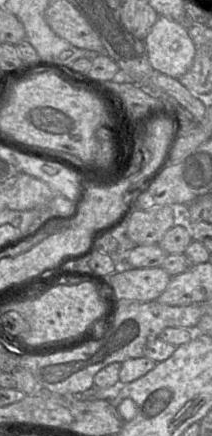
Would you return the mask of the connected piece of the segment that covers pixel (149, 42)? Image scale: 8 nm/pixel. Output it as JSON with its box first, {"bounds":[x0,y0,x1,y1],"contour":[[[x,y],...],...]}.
{"bounds":[144,16,195,78],"contour":[[[159,16],[144,40],[154,70],[180,78],[192,66],[195,46],[188,30],[165,16]]]}

